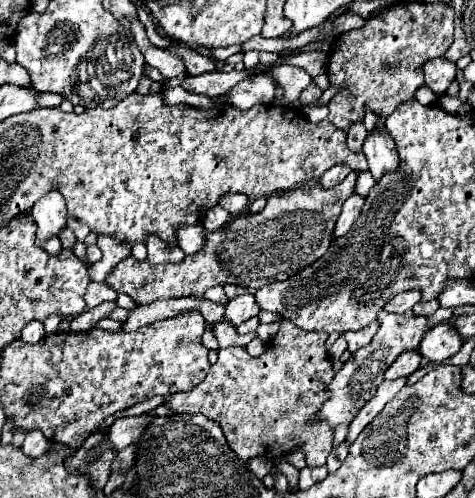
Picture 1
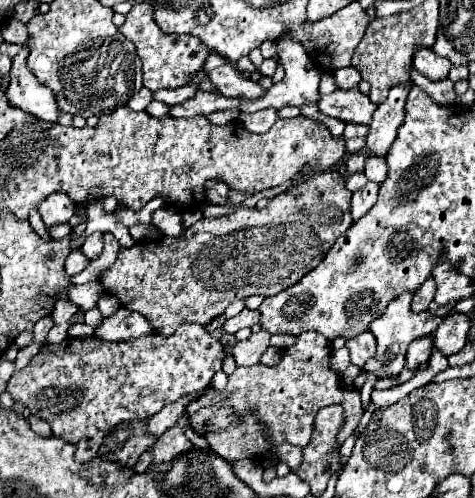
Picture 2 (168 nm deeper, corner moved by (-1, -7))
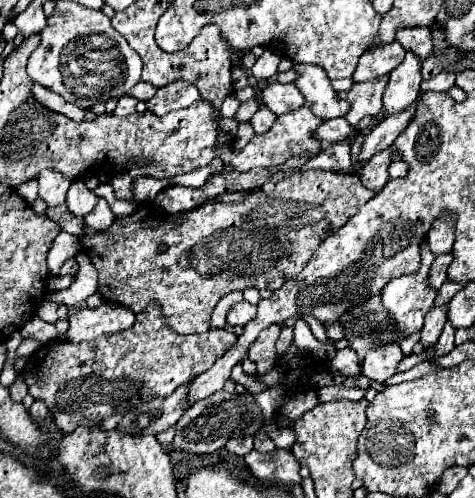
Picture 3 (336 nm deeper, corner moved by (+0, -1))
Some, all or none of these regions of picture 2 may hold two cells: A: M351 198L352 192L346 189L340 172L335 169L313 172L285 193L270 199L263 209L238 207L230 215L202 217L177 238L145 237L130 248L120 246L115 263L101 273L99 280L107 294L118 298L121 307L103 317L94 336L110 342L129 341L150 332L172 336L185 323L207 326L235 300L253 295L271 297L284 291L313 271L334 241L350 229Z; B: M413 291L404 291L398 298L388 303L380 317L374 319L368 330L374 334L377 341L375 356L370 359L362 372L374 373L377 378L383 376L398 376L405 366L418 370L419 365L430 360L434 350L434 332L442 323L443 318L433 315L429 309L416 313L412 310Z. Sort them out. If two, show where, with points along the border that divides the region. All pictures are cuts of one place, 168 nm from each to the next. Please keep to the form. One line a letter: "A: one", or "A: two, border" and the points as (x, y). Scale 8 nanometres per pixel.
A: two, border (121, 306), (126, 306), (130, 310), (141, 314), (153, 331)
B: two, border (432, 335), (427, 334), (424, 337), (416, 338), (407, 347), (405, 354), (406, 365)

